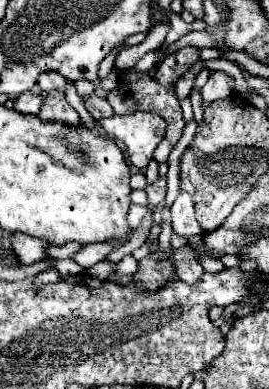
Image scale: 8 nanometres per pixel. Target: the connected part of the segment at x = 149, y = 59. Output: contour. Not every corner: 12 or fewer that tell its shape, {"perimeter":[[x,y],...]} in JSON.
{"perimeter":[[157,52],[147,54],[133,66],[135,74],[155,68]]}

